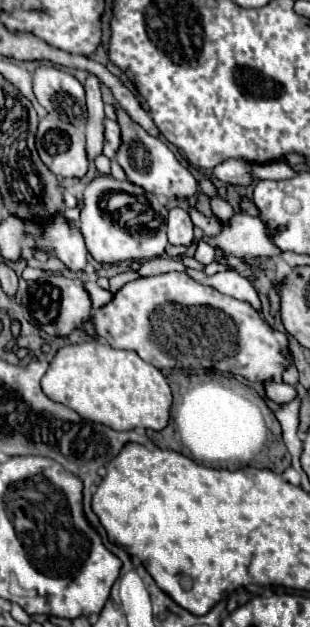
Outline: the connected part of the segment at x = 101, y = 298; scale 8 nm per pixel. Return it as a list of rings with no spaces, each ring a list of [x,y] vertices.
[[[86,281],[86,283],[84,283],[84,289],[88,291],[88,295],[90,295],[90,301],[92,301],[92,307],[94,307],[94,309],[98,309],[98,307],[106,305],[106,303],[112,299],[112,293],[110,293],[110,291],[100,289],[94,281]]]

